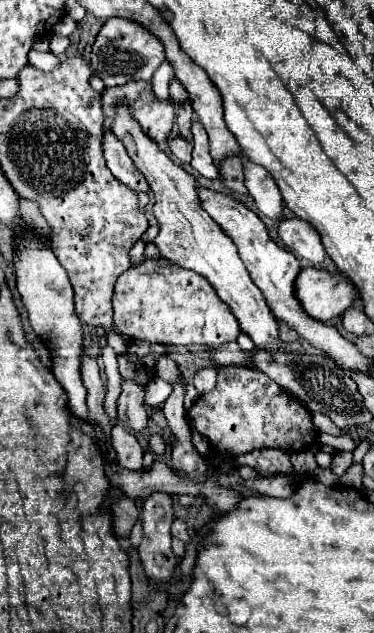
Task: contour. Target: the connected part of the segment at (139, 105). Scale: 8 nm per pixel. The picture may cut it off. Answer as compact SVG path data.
M138 80L138 82L128 82L124 86L116 86L116 88L106 88L102 92L102 106L104 106L104 116L106 122L112 120L112 112L114 112L114 104L118 100L126 100L132 116L140 122L142 130L156 142L162 142L168 138L172 126L174 126L174 102L168 100L160 100L156 98L152 84Z

